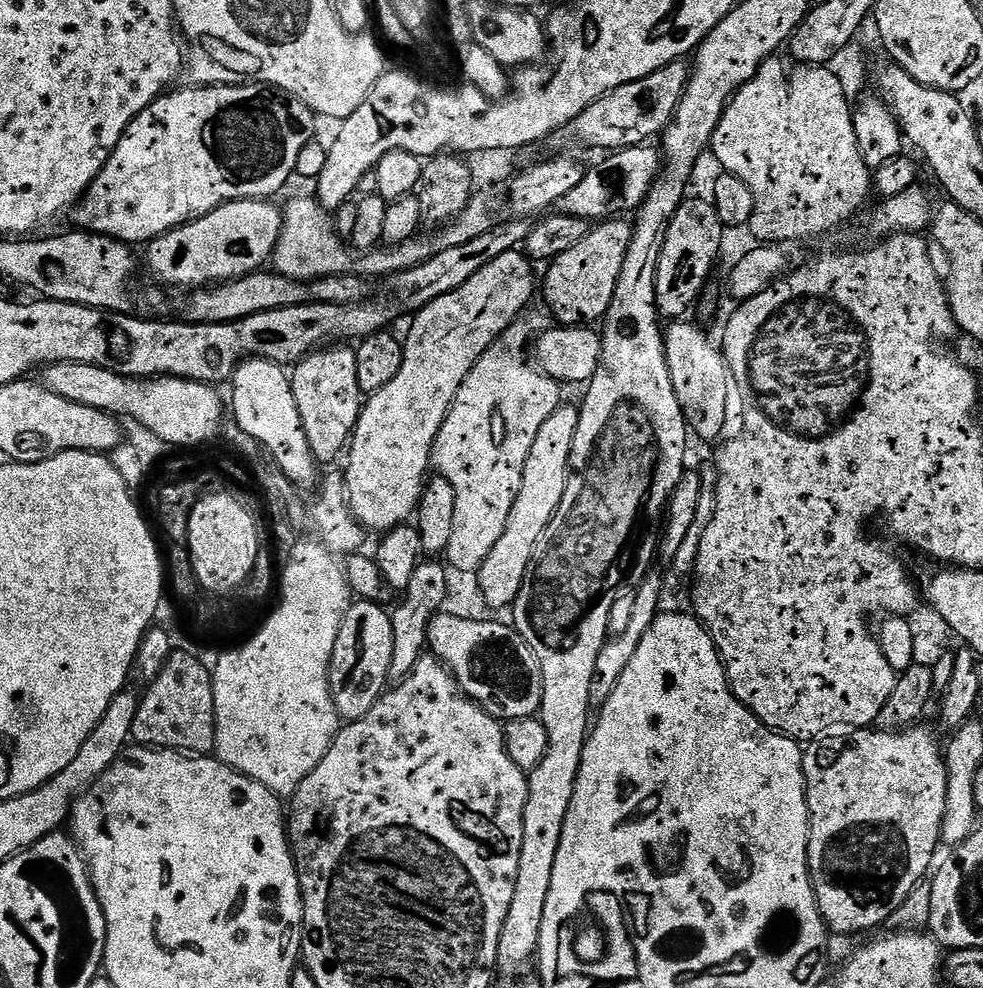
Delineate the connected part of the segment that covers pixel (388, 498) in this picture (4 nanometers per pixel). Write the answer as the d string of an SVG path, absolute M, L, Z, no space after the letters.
M517 250L507 252L498 258L494 258L494 262L486 262L486 266L482 266L482 270L478 270L478 274L474 274L474 278L470 278L470 282L466 282L458 290L450 290L450 294L442 294L442 298L434 298L434 302L430 302L425 308L420 309L411 317L412 325L408 328L408 337L403 337L404 345L404 361L402 362L402 370L398 370L398 378L394 378L394 382L390 382L387 386L382 386L382 390L371 393L363 401L360 417L356 423L356 429L352 431L351 441L346 449L346 460L348 456L348 468L344 472L345 486L348 493L348 504L353 515L356 516L357 522L369 533L378 532L385 534L400 525L407 525L409 521L415 517L416 508L420 504L420 495L424 493L424 485L430 476L430 461L432 459L432 447L438 438L438 430L442 430L442 422L446 418L446 414L450 410L450 406L454 402L454 398L458 394L458 390L462 386L462 382L466 382L466 374L470 374L470 370L474 370L474 366L478 362L478 358L482 358L482 354L486 354L486 350L491 348L503 332L521 319L524 307L532 300L532 291L537 291L538 280L532 277L533 265L530 263L529 257L523 251Z

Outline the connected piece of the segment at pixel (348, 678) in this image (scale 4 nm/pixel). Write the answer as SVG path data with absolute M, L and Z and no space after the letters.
M357 599L349 607L349 612L342 618L341 629L338 630L338 636L334 642L334 654L330 657L330 666L328 667L328 681L330 682L330 690L334 698L334 706L338 710L341 721L351 722L358 718L366 718L366 714L370 714L370 710L377 702L380 701L381 696L384 695L386 689L390 684L390 662L394 658L394 626L392 625L392 618L389 609L383 608L383 603L374 600Z

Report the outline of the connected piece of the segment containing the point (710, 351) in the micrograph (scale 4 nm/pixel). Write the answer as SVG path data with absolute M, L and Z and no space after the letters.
M672 322L664 332L664 349L668 359L670 378L679 381L680 376L704 376L700 380L700 388L684 389L684 384L677 382L674 394L684 409L684 418L693 433L696 432L704 440L719 441L725 435L724 423L728 420L728 388L730 389L728 363L724 361L723 351L712 345L712 340L696 324L688 322Z

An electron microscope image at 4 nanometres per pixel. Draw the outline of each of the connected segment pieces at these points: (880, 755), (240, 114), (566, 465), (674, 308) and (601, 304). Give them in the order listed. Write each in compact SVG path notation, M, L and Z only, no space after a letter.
M913 726L899 732L883 730L852 730L849 736L825 735L816 738L803 749L804 785L808 799L808 869L812 875L814 894L818 902L818 910L822 914L829 933L841 932L844 936L852 936L855 932L868 932L879 924L887 925L891 916L898 910L907 896L920 881L928 876L931 856L935 848L941 844L940 831L942 818L946 814L946 766L942 744L925 726Z
M259 82L187 87L180 89L177 87L175 90L160 96L150 107L136 115L130 122L130 126L126 126L126 130L122 134L118 146L114 146L106 166L102 166L102 170L96 175L87 192L80 197L78 203L71 209L70 217L72 216L73 222L76 223L73 225L77 229L102 236L110 236L114 240L124 241L129 246L137 246L136 244L144 246L155 240L163 232L168 232L172 228L181 228L189 220L196 220L199 216L205 216L206 213L213 212L219 204L228 204L231 200L259 200L275 197L275 192L282 191L284 183L290 178L293 179L298 154L302 151L302 146L306 146L306 142L310 142L317 135L316 123L318 123L318 117L316 113L310 111L298 98Z
M561 403L560 407L554 410L554 414L550 414L550 418L542 422L542 430L538 430L538 438L534 438L534 446L530 446L530 458L526 458L522 486L518 490L514 510L510 510L510 518L506 520L506 530L502 530L498 546L490 550L479 571L482 595L492 610L508 610L516 603L524 580L528 577L534 550L566 494L570 475L570 454L574 446L574 434L578 430L579 417L580 409L575 403Z
M685 199L678 206L674 218L670 222L670 230L666 230L666 238L662 246L662 258L658 258L658 274L656 275L656 311L664 318L684 318L688 311L696 304L696 299L704 292L708 279L717 267L722 246L722 234L725 226L718 218L718 210L711 199Z
M609 218L595 226L589 227L588 232L577 242L570 246L562 254L558 254L555 260L547 265L548 273L542 276L542 292L544 288L544 300L552 311L552 316L560 326L592 326L603 321L608 313L610 302L614 298L614 286L618 286L618 274L622 274L622 261L626 258L626 250L630 246L632 237L632 224L624 221L624 218Z

